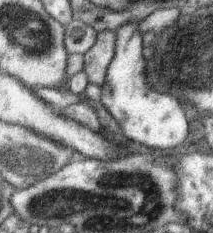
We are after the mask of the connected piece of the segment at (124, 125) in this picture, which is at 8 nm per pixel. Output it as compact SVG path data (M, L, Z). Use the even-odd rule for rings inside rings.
M125 24L115 31L117 33L115 54L101 85L100 102L115 118L123 136L129 142L170 151L188 140L187 116L175 95L158 91L148 83L146 60L141 51L143 50L142 36L137 32L137 26L138 24Z

